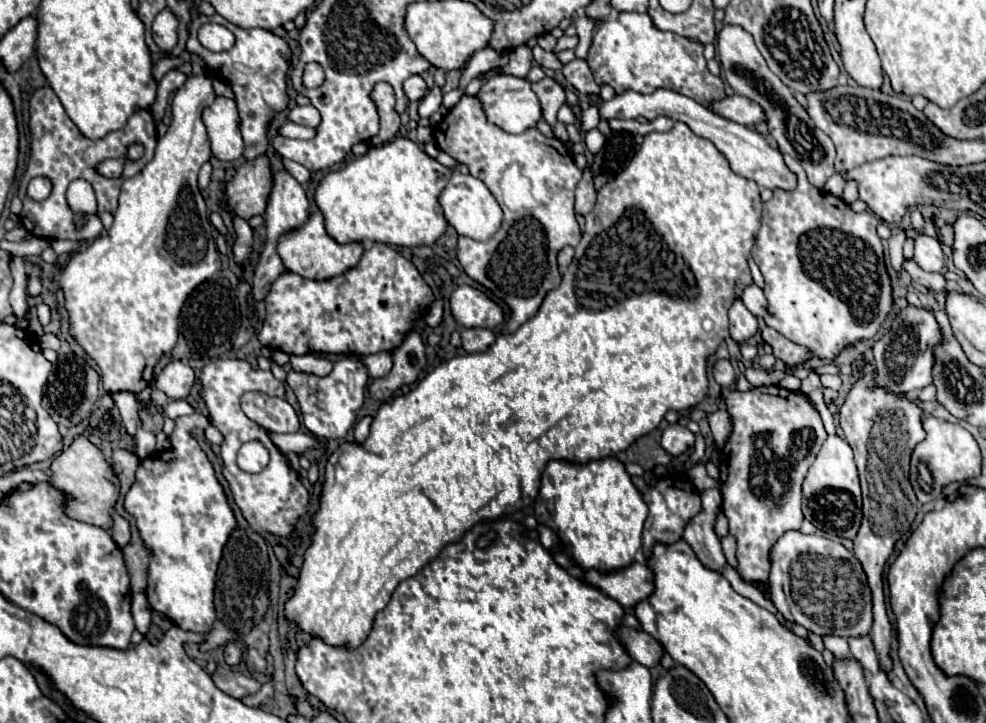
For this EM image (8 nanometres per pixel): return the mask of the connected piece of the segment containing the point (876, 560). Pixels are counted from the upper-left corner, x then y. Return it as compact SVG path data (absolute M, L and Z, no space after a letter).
M864 364L860 372L860 380L854 384L852 392L846 398L846 404L840 408L840 426L846 434L846 442L854 450L854 460L860 474L860 486L862 486L862 500L864 500L864 518L860 524L860 530L854 538L854 554L858 556L872 590L872 602L874 602L874 626L870 632L872 644L878 652L880 670L890 672L892 660L890 660L890 642L892 642L892 624L886 614L886 602L884 602L884 582L882 572L886 566L886 560L894 552L894 544L906 534L916 518L918 512L918 500L914 490L908 482L908 464L914 446L926 436L922 428L922 412L916 404L908 402L906 398L898 398L886 388L872 384L874 374L872 364Z

